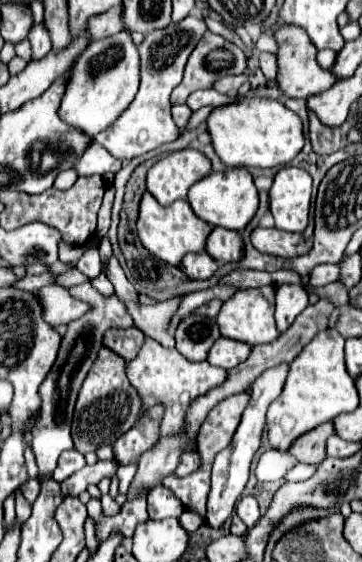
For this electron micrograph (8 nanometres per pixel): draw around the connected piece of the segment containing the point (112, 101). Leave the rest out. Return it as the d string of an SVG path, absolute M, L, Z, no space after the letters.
M119 32L115 36L97 40L77 58L77 62L71 68L65 94L59 104L59 118L69 126L81 130L87 138L95 138L101 130L109 128L123 114L123 110L127 110L127 106L135 98L137 88L139 88L139 52L131 42L129 32Z

